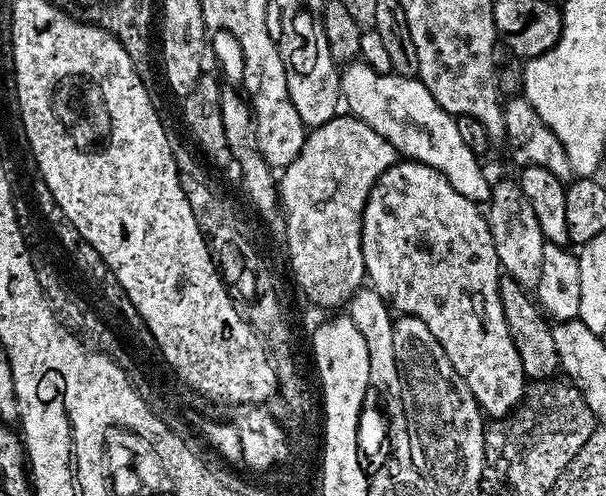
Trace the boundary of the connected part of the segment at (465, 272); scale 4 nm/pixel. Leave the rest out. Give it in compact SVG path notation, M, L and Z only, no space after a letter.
M399 160L377 178L368 196L362 217L362 251L369 285L399 315L424 320L428 332L432 332L440 348L444 348L454 371L468 384L483 415L491 419L505 418L523 401L528 379L512 344L500 304L496 244L492 244L487 215L478 210L481 210L479 203L468 200L468 196L460 196L436 168L423 162Z

